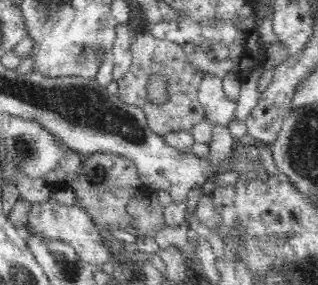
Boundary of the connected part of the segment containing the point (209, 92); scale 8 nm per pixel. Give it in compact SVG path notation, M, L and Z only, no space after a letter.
M203 72L202 80L200 80L200 88L198 90L198 98L200 104L205 108L205 118L214 126L226 126L236 110L238 102L228 100L222 86L222 79Z

